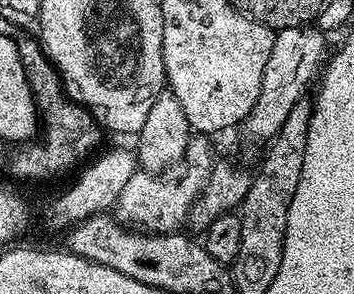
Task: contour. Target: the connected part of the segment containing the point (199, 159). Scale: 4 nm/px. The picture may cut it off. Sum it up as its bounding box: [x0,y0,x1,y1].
[117,135,216,232]

